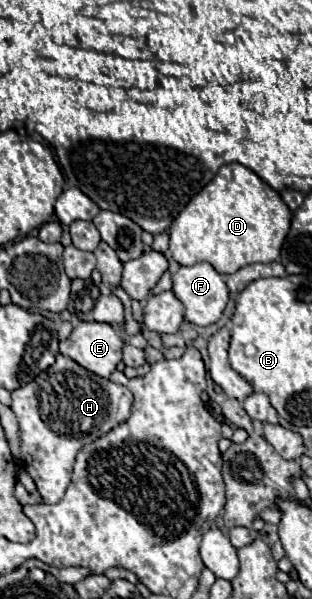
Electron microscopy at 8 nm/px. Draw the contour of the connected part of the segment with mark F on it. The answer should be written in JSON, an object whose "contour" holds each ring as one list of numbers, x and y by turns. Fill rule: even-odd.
{"contour":[[199,262,199,264,187,266,187,268,181,266,179,272,175,272,171,276,171,282,173,282,173,294,185,306,185,320,189,320,191,324,197,324,197,326,209,326,221,318,221,314,227,306,227,300,229,300,229,288,223,282,221,274,209,262]]}

